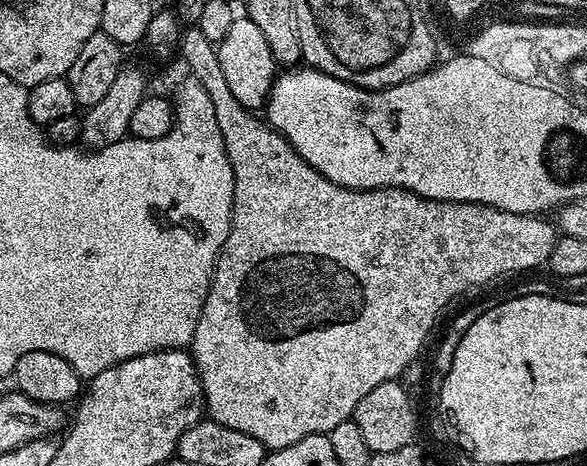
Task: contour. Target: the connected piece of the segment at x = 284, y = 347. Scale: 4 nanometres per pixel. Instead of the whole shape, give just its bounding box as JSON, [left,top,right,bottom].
[178,28,558,450]

